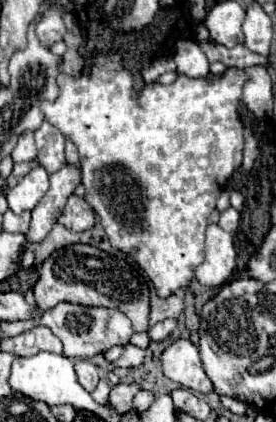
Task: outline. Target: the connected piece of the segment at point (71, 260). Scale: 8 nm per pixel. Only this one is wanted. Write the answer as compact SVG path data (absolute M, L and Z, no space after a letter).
M77 243L51 253L51 257L47 257L39 267L39 279L33 287L33 293L37 305L43 311L55 307L61 301L67 301L77 305L119 309L131 319L137 333L147 331L149 325L149 287L145 279L125 259L109 255L93 245Z

